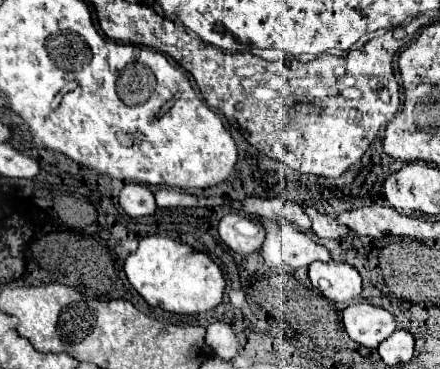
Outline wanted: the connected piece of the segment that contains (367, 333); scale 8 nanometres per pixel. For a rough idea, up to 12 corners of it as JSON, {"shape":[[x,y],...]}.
{"shape":[[365,303],[341,313],[355,343],[377,349],[397,329],[389,311]]}

